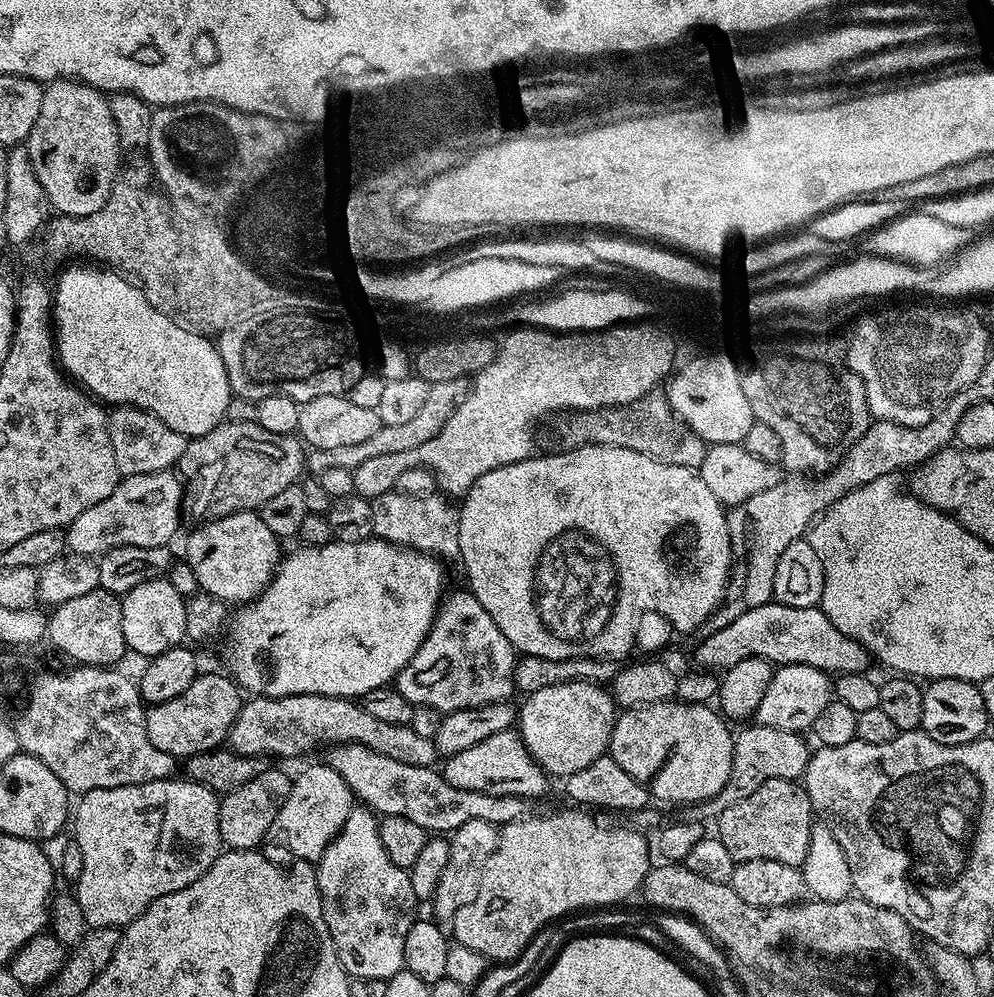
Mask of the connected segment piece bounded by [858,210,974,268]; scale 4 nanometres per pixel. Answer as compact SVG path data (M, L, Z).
M914 210L864 234L863 238L859 241L858 247L861 248L859 251L863 255L898 259L917 267L928 268L928 265L937 265L948 255L970 244L973 236L974 234L971 229L942 226L931 216L925 216L925 214L920 214Z

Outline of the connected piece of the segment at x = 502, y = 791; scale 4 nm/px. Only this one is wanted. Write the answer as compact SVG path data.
M516 730L490 734L490 738L478 742L478 746L470 746L470 750L462 750L462 754L449 756L443 763L444 776L454 786L462 790L488 792L492 796L533 798L542 795L550 783L548 773L528 753L523 738Z

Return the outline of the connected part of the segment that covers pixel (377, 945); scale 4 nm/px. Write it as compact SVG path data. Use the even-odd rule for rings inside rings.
M365 806L353 807L350 818L342 830L330 842L316 868L316 881L324 907L324 921L334 938L338 958L348 971L349 977L357 980L386 980L405 971L404 947L406 934L413 920L417 919L418 901L414 894L411 875L399 868L387 853L380 837L380 820L377 813Z

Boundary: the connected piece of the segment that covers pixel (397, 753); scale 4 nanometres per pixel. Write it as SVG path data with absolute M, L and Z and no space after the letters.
M256 696L248 698L241 703L240 713L234 722L234 726L228 731L227 747L239 755L266 756L300 756L311 748L331 746L336 744L361 743L384 754L395 761L403 762L410 766L431 767L438 758L435 743L415 730L415 727L407 724L388 723L369 715L364 709L363 703L352 698L342 696Z

